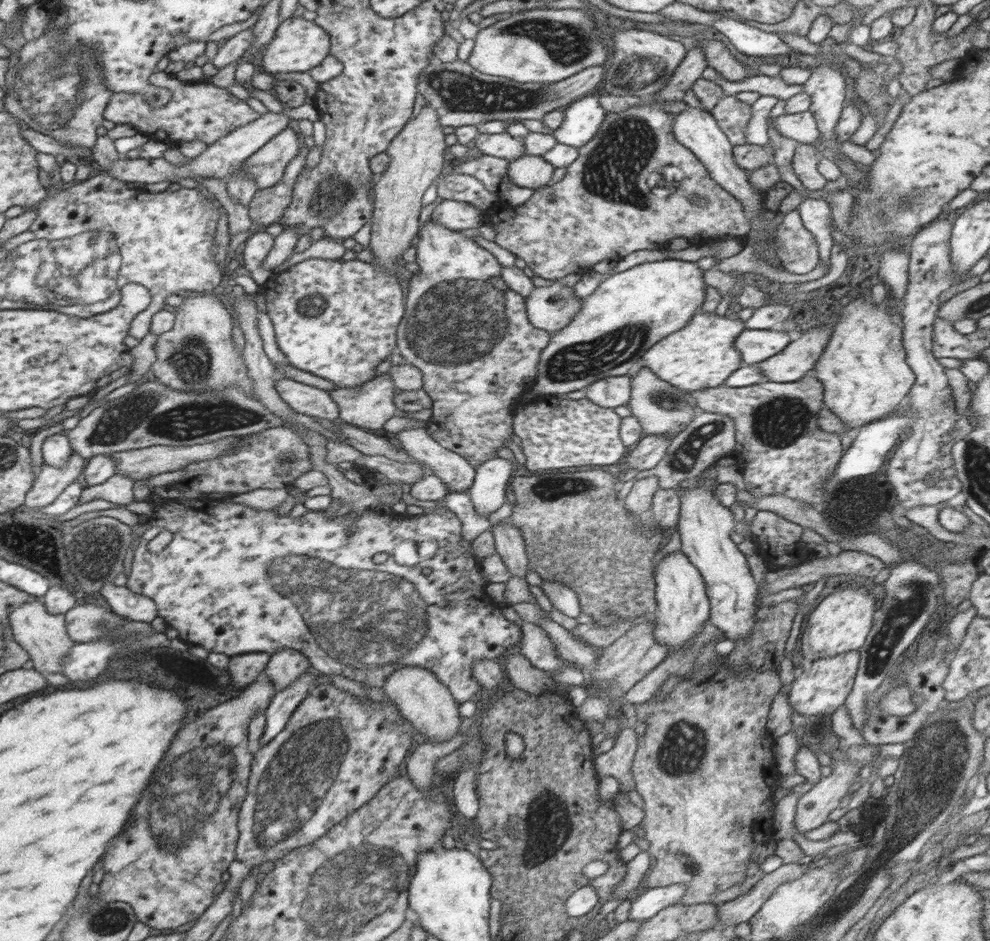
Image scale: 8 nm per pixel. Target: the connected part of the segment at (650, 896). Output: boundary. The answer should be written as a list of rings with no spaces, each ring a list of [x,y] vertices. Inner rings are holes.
[[[671,884],[639,891],[632,900],[627,920],[646,921],[685,895],[685,884]]]

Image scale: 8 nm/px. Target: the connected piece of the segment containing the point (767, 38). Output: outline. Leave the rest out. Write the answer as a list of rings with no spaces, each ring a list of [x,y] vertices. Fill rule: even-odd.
[[[720,18],[713,23],[714,28],[726,35],[726,38],[736,47],[736,49],[743,55],[753,57],[769,57],[769,56],[790,56],[792,48],[788,47],[786,43],[780,40],[777,33],[768,33],[750,26],[746,23],[736,21],[736,19]]]

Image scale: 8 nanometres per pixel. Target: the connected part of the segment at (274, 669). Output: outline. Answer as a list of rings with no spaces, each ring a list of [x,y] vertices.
[[[293,648],[278,649],[272,654],[263,675],[269,678],[275,686],[275,694],[292,684],[306,670],[310,670],[306,656],[296,652]]]

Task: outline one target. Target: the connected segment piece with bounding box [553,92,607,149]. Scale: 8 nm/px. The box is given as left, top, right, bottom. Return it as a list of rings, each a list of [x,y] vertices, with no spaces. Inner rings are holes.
[[[593,92],[572,103],[568,108],[564,108],[564,123],[562,123],[560,128],[554,131],[553,134],[558,143],[579,149],[585,144],[588,144],[588,142],[596,136],[596,133],[598,133],[598,130],[603,125],[604,118],[607,114],[606,111],[604,111],[604,108],[602,108],[602,105],[600,105],[600,97],[601,93]]]

